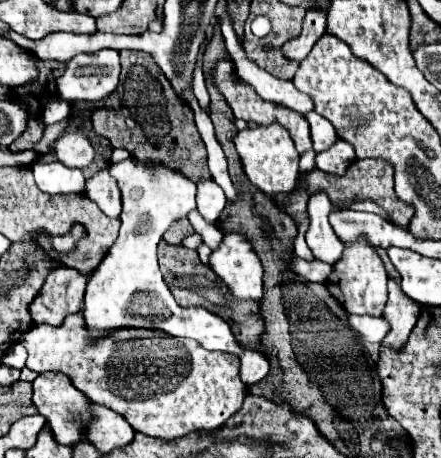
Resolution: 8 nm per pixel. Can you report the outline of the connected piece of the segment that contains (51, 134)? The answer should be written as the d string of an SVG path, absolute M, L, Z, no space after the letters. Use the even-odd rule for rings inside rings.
M63 119L63 121L59 121L59 123L55 123L55 125L49 125L49 127L45 127L45 133L43 133L43 137L41 137L41 141L39 141L39 145L35 145L35 149L37 149L37 153L41 153L41 155L45 155L47 153L47 149L49 149L49 145L65 131L65 127L67 127L67 119Z

